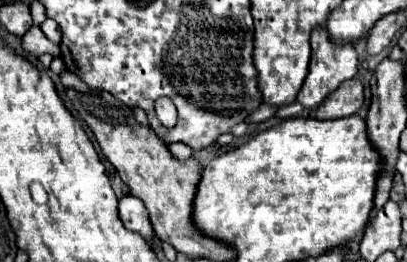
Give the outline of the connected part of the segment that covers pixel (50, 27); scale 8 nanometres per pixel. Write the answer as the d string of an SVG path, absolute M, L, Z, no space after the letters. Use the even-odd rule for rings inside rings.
M46 19L42 25L42 31L44 31L44 35L52 41L52 43L60 43L60 39L62 39L62 33L60 33L60 27L58 27L58 23L54 21L54 19Z

